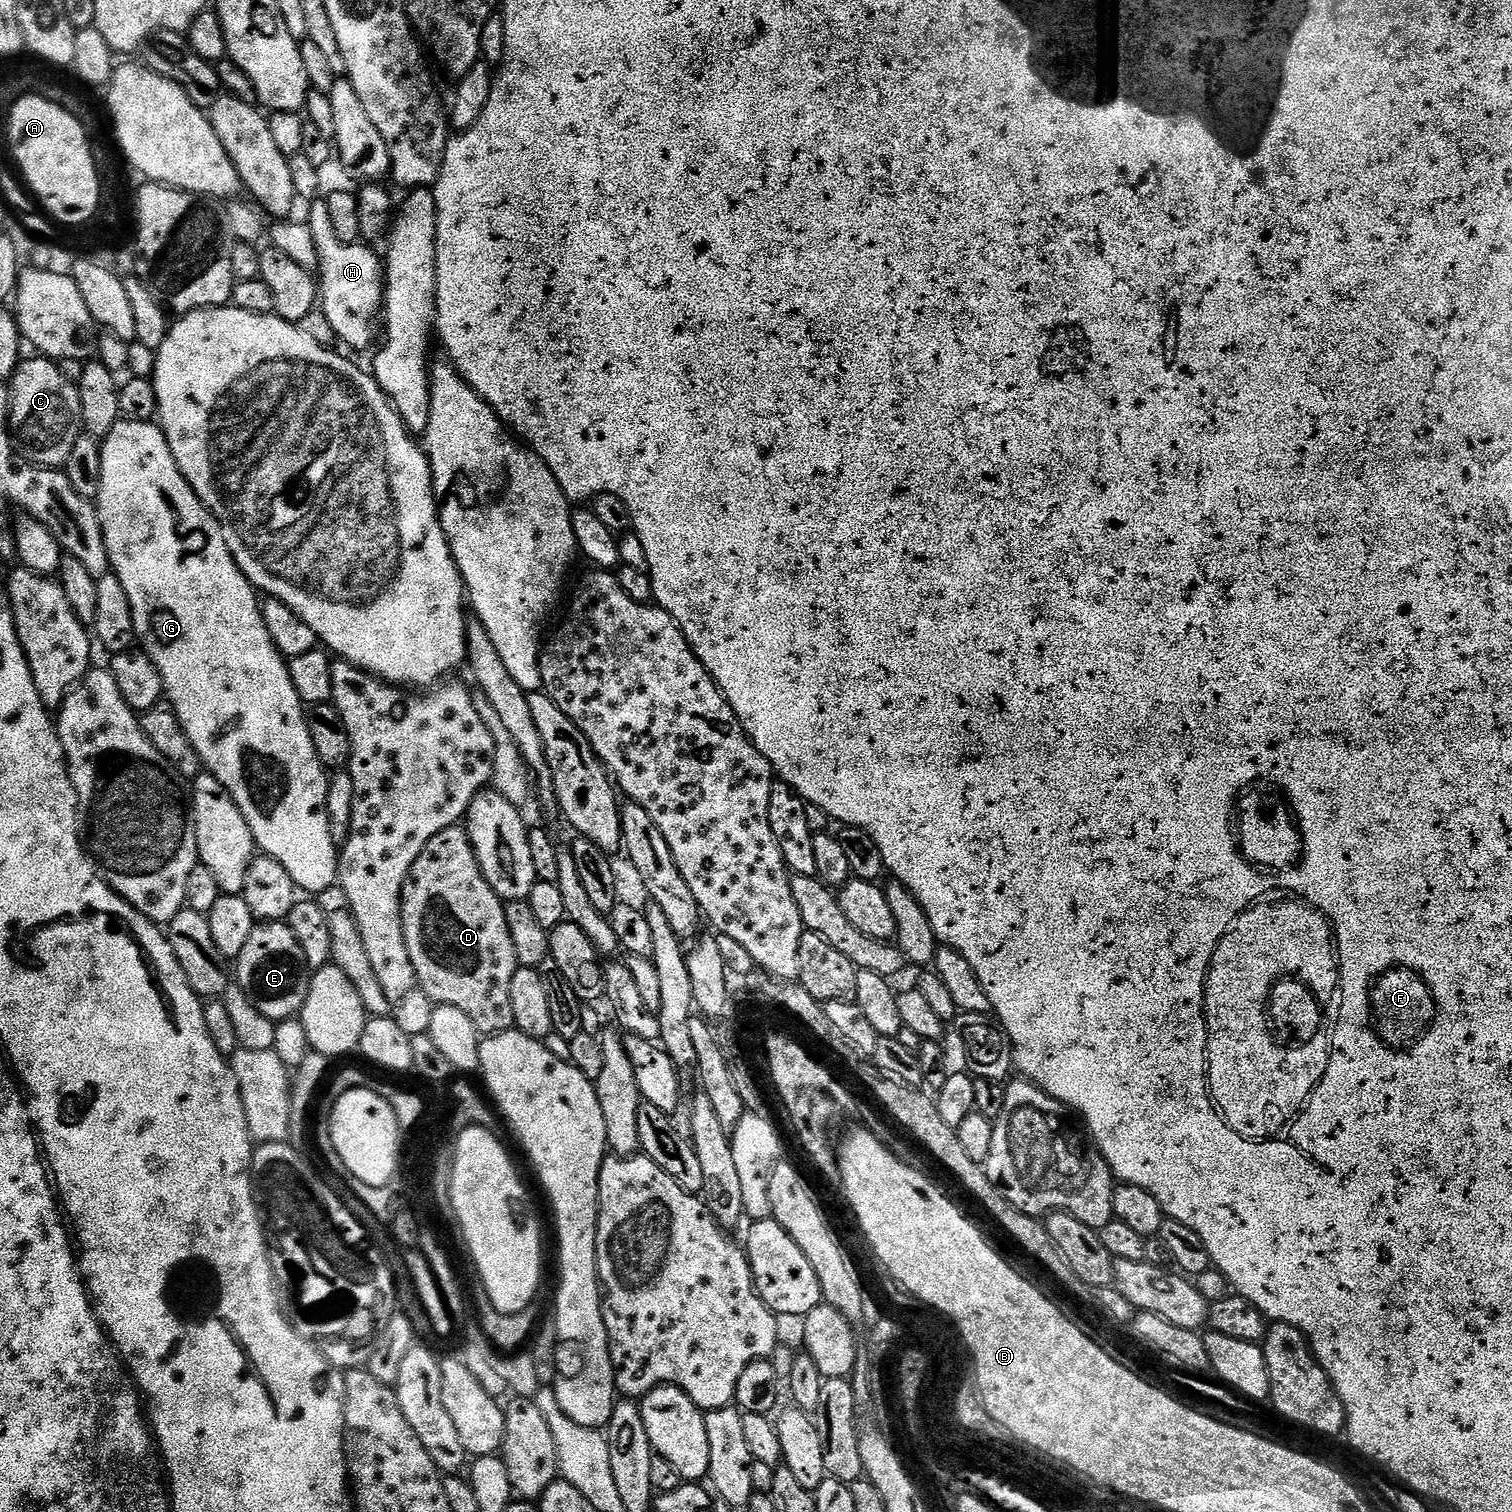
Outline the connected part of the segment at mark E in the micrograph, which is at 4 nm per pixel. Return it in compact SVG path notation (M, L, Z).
M260 922L250 934L242 954L234 960L234 980L245 994L274 1021L299 1017L310 990L313 969L302 954L302 946L294 936L294 930L286 922Z

